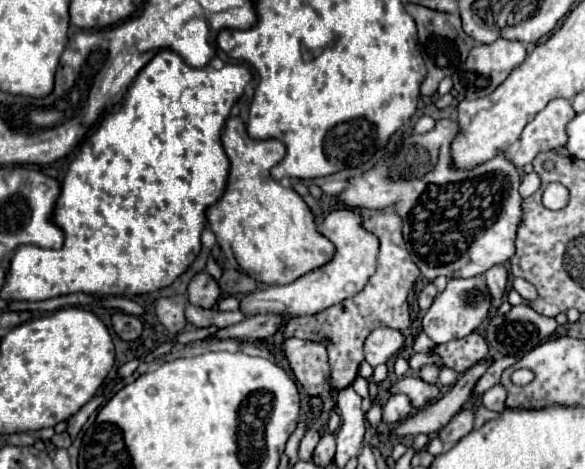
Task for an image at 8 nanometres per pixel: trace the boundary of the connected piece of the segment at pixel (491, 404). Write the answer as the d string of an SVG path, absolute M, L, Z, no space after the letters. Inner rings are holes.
M500 385L490 387L484 395L482 395L482 405L490 411L504 411L504 399L506 399L506 391Z

